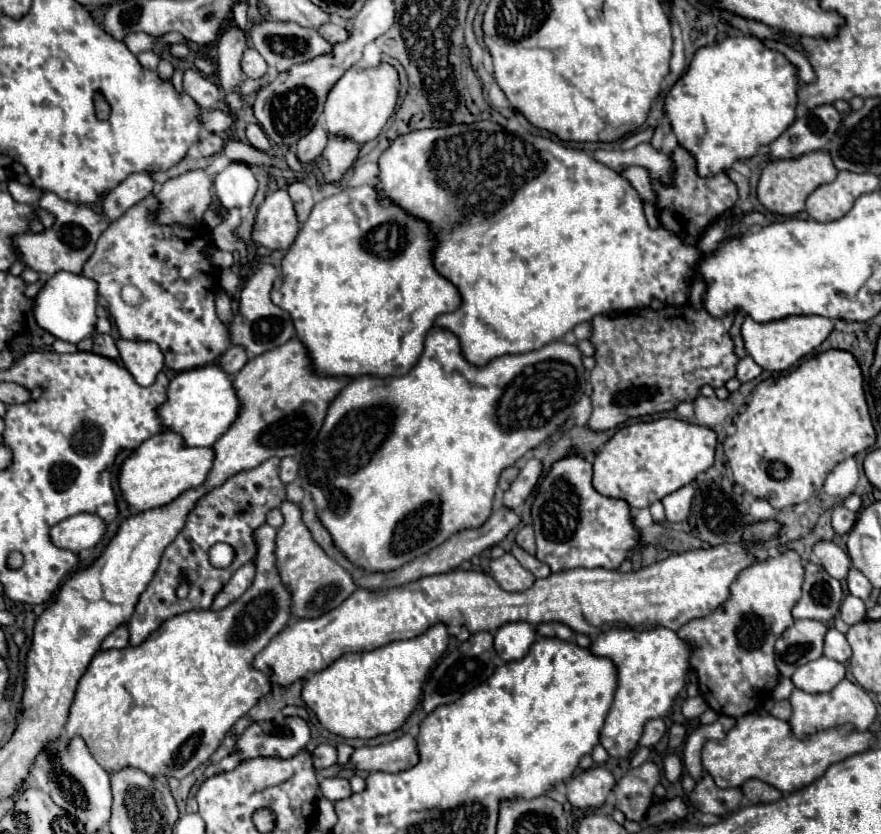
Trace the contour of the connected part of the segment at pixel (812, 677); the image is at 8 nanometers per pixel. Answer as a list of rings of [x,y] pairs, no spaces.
[[[819,657],[801,665],[793,675],[791,681],[797,689],[807,693],[827,693],[831,691],[841,679],[845,677],[845,667],[829,657]]]

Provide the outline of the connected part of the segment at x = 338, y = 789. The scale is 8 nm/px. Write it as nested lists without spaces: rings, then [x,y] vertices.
[[[333,777],[333,779],[323,779],[319,783],[319,789],[321,793],[329,799],[329,801],[341,801],[341,799],[347,799],[353,791],[351,791],[351,785],[345,777]]]

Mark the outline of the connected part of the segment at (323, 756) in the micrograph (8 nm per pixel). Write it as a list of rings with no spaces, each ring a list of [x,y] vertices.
[[[317,745],[313,749],[313,763],[315,763],[315,769],[327,769],[331,765],[335,765],[337,761],[337,751],[335,747],[331,745]]]

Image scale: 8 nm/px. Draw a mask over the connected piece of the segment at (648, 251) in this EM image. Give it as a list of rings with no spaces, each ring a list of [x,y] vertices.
[[[477,121],[471,125],[449,125],[443,129],[423,129],[423,131],[413,131],[409,135],[401,135],[381,155],[379,167],[381,167],[381,173],[379,173],[381,181],[377,185],[379,197],[387,195],[397,205],[401,205],[407,213],[431,223],[433,237],[437,239],[435,269],[443,277],[453,281],[453,285],[457,285],[463,297],[461,307],[453,313],[439,315],[435,325],[445,327],[459,337],[463,355],[473,365],[485,365],[493,357],[501,357],[501,355],[517,355],[517,353],[529,353],[529,351],[541,349],[543,345],[561,339],[575,325],[583,321],[591,321],[595,315],[601,315],[607,311],[631,311],[637,307],[649,307],[653,297],[657,297],[665,305],[683,305],[689,299],[691,277],[699,261],[703,259],[703,253],[697,247],[685,245],[677,237],[671,237],[671,233],[663,231],[661,227],[653,231],[645,221],[643,199],[637,195],[633,185],[625,177],[621,177],[617,171],[599,163],[591,153],[567,147],[562,142],[556,143],[549,137],[531,135],[531,133],[515,135],[497,123]]]

